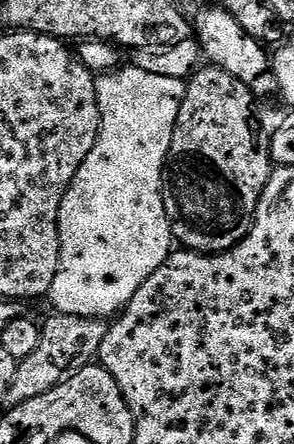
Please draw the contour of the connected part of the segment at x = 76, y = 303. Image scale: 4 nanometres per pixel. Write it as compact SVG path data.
M132 63L126 64L126 69L118 67L112 73L104 73L97 77L97 102L101 112L101 134L97 136L95 147L91 147L91 155L87 155L87 159L83 159L71 187L65 192L63 203L59 207L59 219L57 220L59 243L61 244L59 271L55 275L55 283L51 283L47 294L48 300L53 300L52 308L56 312L94 319L109 319L120 314L135 295L135 291L139 291L139 287L143 287L143 283L147 283L147 279L151 279L151 275L155 275L155 271L159 271L162 263L167 260L170 253L174 252L175 242L163 203L161 180L165 178L165 167L169 159L169 148L173 142L175 123L179 115L179 107L185 98L185 86L186 82L182 79L171 79L167 75L151 75L151 71L143 71Z

